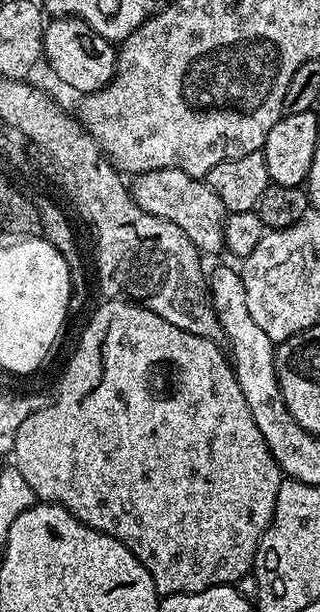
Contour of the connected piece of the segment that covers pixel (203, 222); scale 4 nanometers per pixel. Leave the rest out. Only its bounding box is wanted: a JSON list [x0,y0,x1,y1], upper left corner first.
[131,169,227,255]

